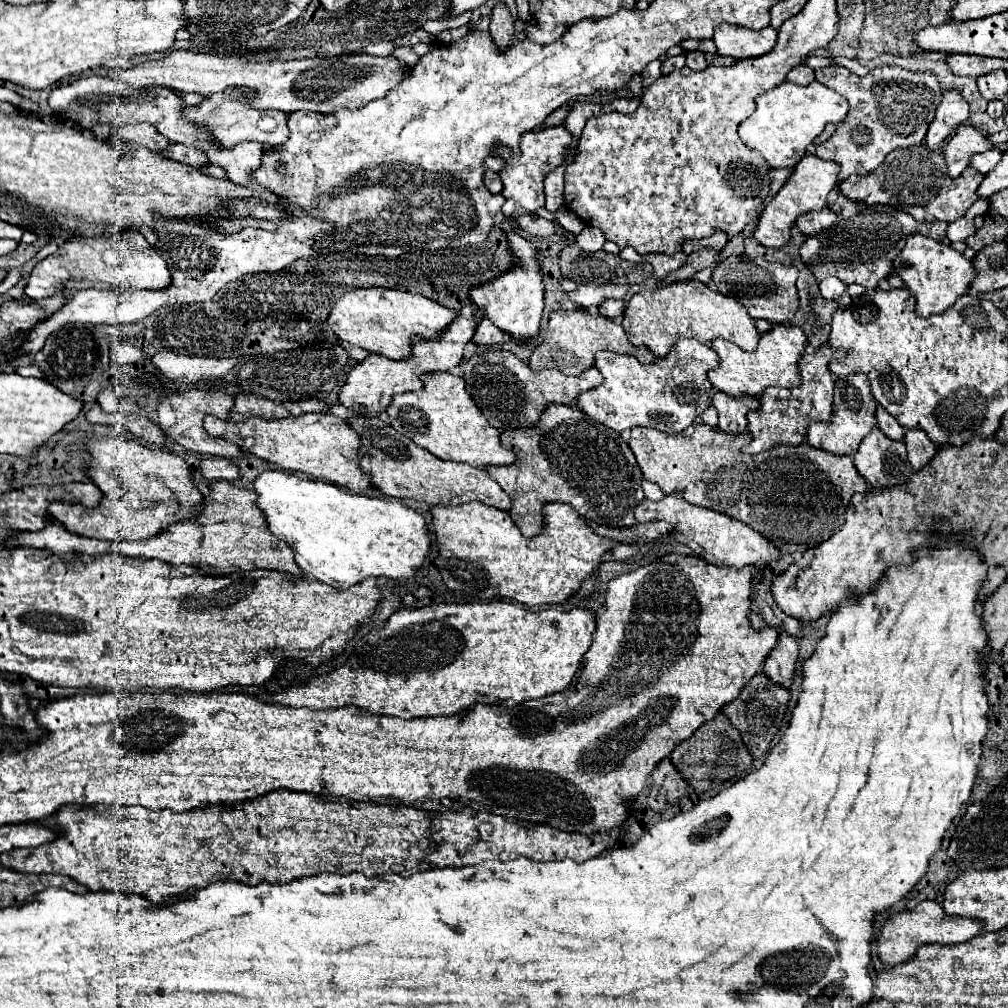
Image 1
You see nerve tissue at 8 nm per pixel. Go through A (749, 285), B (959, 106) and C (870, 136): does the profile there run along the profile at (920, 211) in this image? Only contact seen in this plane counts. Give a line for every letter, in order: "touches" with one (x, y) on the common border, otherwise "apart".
A: apart
B: touches (930, 149)
C: touches (880, 163)

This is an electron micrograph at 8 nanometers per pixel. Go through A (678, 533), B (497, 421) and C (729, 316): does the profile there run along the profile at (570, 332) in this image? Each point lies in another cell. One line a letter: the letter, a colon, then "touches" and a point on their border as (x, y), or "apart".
A: apart
B: touches (558, 369)
C: touches (633, 343)

